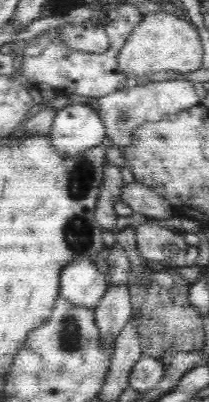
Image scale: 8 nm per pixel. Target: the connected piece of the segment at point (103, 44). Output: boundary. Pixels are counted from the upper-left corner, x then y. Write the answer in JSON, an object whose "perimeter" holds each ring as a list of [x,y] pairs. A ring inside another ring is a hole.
{"perimeter":[[[94,19],[86,20],[84,27],[72,24],[62,27],[58,31],[58,35],[62,37],[60,40],[62,44],[81,52],[104,53],[104,51],[108,51],[110,40],[108,40],[108,33],[106,33],[106,25],[100,27],[100,25],[90,23],[90,20]]]}

